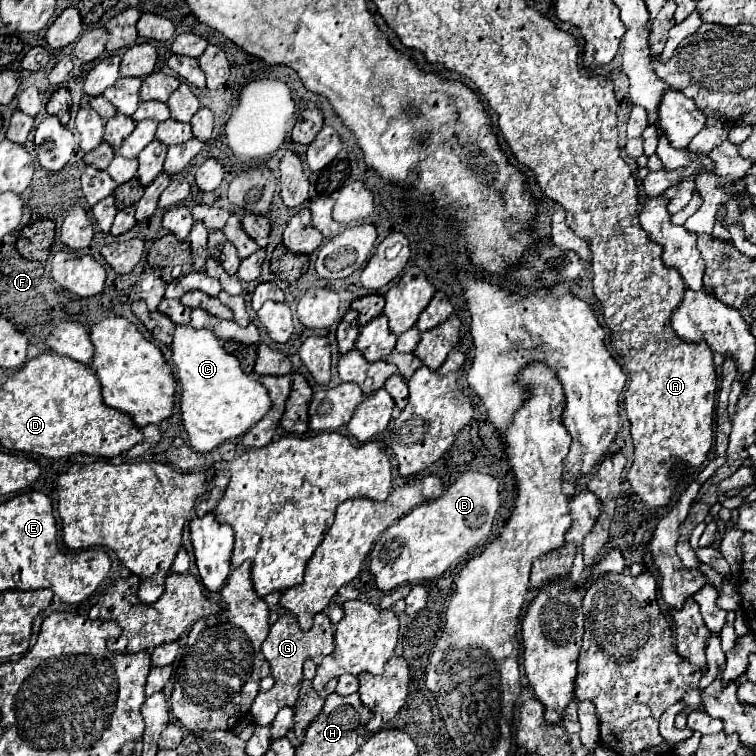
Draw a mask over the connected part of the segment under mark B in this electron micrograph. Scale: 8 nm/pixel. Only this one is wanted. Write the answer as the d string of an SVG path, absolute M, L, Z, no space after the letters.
M480 472L462 474L440 498L416 506L378 538L370 552L370 572L376 586L390 592L404 582L418 584L444 574L446 566L452 566L458 558L490 536L498 508L500 498L494 476Z

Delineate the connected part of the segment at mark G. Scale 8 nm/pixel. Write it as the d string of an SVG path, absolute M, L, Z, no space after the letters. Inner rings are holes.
M284 612L272 626L270 626L270 634L262 644L262 654L264 658L270 662L272 668L272 678L274 678L274 686L272 690L258 694L250 712L256 718L258 726L268 726L272 724L276 712L284 706L294 706L298 700L298 692L300 692L300 682L302 682L302 666L308 658L322 658L332 654L334 650L334 624L330 622L326 612L316 614L314 618L314 626L310 630L300 630L296 616Z

